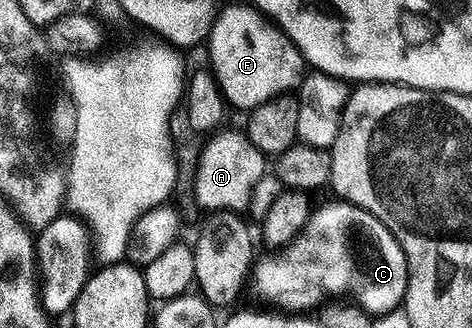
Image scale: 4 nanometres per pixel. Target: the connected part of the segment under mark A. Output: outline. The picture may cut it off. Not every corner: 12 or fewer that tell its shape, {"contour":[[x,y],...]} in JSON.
{"contour":[[243,130],[205,142],[196,206],[240,213],[266,174]]}

